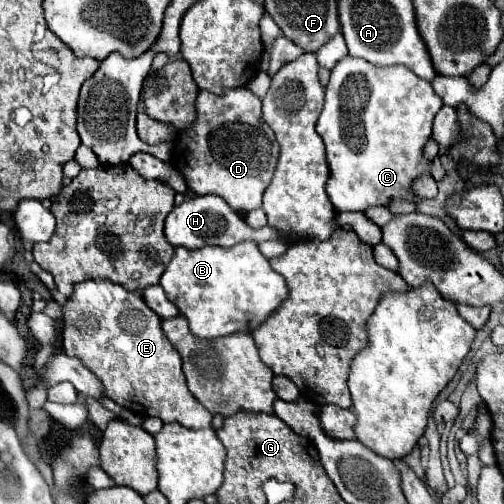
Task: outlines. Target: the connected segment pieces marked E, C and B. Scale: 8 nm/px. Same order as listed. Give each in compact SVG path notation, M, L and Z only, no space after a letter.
M86 280L74 286L74 294L64 306L64 332L62 344L68 356L78 358L88 370L92 370L104 384L106 396L116 404L132 410L140 416L156 416L164 424L180 424L190 430L208 428L212 414L190 394L182 372L182 360L176 348L168 342L160 318L146 306L138 292L128 292L122 286L108 280Z
M352 56L338 62L326 86L326 102L316 124L316 132L326 144L326 160L330 168L326 192L334 208L338 212L366 212L374 206L390 206L394 200L422 202L422 198L412 192L412 184L424 174L430 174L432 162L422 154L428 138L432 136L432 122L440 108L442 100L432 90L432 84L418 78L406 66L378 68Z
M248 240L230 248L204 246L200 250L188 250L178 246L160 278L160 286L164 288L168 300L178 306L180 314L186 316L192 334L198 338L220 338L234 332L254 332L288 298L288 286L284 278L272 270L268 258L264 258L264 254L258 250L258 244Z

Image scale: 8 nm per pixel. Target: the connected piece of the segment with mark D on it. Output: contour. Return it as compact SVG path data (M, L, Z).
M232 88L224 94L226 96L216 96L204 90L198 94L198 118L178 136L170 164L184 174L186 184L194 194L218 194L230 208L244 214L262 206L262 194L276 170L280 146L262 118L258 96L248 88Z

